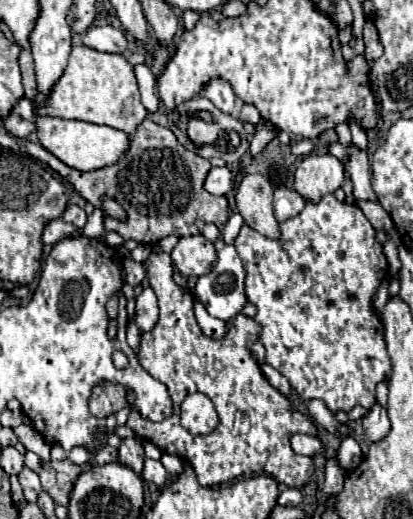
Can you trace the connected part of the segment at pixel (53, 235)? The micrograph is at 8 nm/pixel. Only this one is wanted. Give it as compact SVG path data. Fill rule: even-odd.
M57 218L53 222L49 222L45 226L45 232L43 232L43 242L45 244L57 244L61 242L61 238L69 238L69 234L81 234L75 226L69 226L63 218Z

